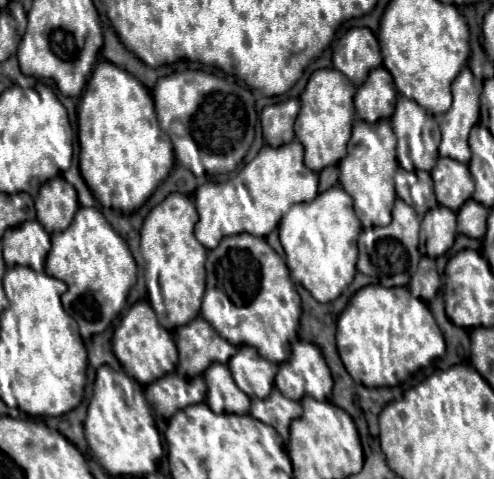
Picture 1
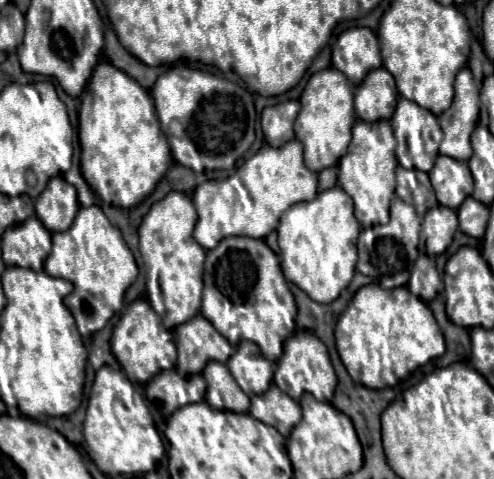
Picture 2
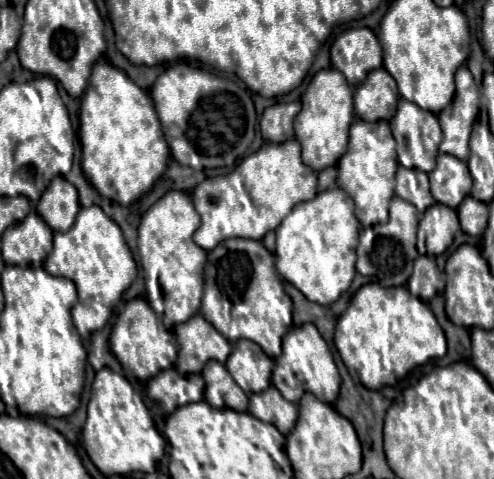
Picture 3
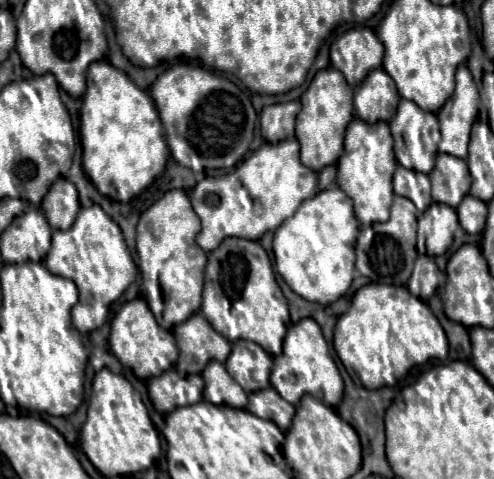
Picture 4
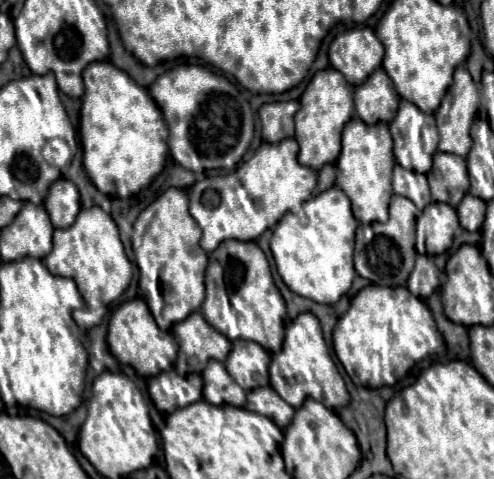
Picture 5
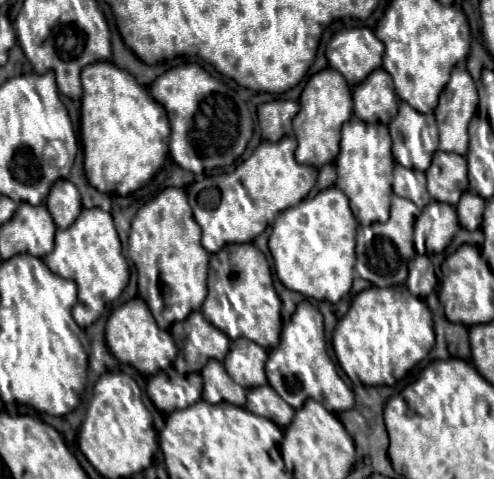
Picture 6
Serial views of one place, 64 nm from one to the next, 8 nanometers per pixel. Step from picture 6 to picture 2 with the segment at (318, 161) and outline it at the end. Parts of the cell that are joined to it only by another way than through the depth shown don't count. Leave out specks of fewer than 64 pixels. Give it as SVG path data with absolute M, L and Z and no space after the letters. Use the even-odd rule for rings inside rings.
M326 68L310 76L302 96L300 114L294 122L296 138L304 146L304 164L314 172L336 166L350 144L350 130L354 124L354 92L350 80L336 68Z

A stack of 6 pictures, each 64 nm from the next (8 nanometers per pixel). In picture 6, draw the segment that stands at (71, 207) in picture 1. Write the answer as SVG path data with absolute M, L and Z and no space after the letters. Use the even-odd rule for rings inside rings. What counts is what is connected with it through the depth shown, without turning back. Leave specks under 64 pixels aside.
M56 180L56 184L50 188L46 208L58 228L68 228L82 210L78 188L70 180Z

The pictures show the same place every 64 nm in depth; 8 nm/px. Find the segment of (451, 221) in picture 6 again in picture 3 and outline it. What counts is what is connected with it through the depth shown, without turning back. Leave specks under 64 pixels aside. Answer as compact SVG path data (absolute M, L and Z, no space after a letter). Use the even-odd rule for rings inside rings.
M444 204L430 206L424 212L424 216L420 220L420 226L426 232L426 250L428 250L428 256L442 254L452 244L454 232L460 230L456 210L444 206Z

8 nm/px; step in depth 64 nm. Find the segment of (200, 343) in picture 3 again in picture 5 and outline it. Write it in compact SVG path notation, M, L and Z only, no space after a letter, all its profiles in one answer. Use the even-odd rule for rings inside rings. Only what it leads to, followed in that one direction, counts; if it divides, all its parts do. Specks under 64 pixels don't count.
M192 312L184 322L172 328L172 334L178 342L178 358L176 372L184 374L200 374L208 360L224 362L230 352L230 340L216 332L200 312Z

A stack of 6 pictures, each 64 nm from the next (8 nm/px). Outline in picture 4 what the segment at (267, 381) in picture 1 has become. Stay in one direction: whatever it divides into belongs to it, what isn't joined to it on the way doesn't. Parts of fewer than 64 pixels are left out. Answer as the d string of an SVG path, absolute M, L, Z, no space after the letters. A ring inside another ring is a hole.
M236 340L224 366L246 394L270 386L272 358L250 340Z

